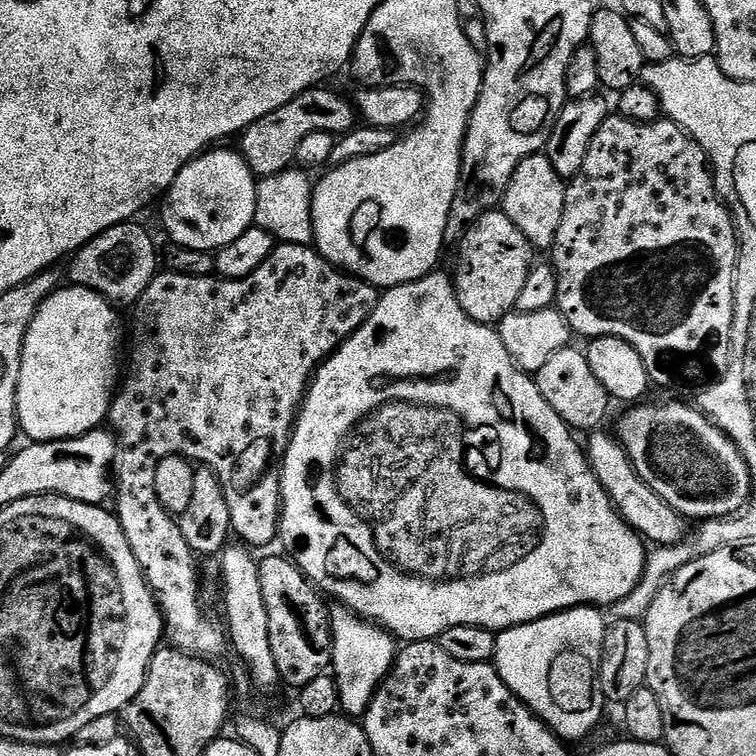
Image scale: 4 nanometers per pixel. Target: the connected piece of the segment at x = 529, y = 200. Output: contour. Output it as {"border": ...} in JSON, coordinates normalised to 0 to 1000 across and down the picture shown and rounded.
{"border":[[[710,204],[701,209],[690,209],[685,214],[685,225],[680,225],[680,235],[675,235],[675,246],[669,251],[664,266],[664,278],[696,310],[705,329],[729,329],[738,302],[743,299],[743,283],[749,272],[747,234],[733,225],[733,214],[728,214],[724,204]]]}

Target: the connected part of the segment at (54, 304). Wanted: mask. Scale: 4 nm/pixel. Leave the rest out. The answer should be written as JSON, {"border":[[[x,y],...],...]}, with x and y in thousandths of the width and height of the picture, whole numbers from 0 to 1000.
{"border":[[[81,378],[75,381],[74,385],[60,394],[56,405],[50,405],[50,415],[45,415],[45,426],[40,426],[40,431],[34,437],[32,462],[29,463],[29,474],[26,475],[24,511],[21,512],[21,554],[24,557],[24,566],[30,575],[33,571],[38,577],[36,579],[38,583],[91,582],[115,571],[128,570],[142,557],[143,542],[148,537],[148,525],[156,517],[156,504],[161,497],[161,481],[159,487],[159,448],[163,447],[164,439],[159,435],[159,418],[152,411],[157,413],[151,406],[148,398],[140,396],[139,392],[132,392],[118,381],[103,381],[99,378]]]}

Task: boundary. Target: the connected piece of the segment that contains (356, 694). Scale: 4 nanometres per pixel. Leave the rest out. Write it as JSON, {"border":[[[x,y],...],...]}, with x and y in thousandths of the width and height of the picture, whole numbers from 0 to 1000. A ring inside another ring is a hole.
{"border":[[[444,802],[439,812],[439,882],[444,896],[450,937],[462,948],[476,950],[487,940],[495,918],[519,886],[526,861],[525,848],[517,836],[509,836],[501,825],[495,825],[471,813],[464,804]]]}

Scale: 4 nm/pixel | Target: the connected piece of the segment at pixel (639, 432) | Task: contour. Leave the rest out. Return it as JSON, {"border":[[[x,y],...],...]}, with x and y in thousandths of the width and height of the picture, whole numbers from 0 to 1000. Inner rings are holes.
{"border":[[[894,529],[885,534],[857,533],[847,532],[832,538],[836,541],[821,553],[820,571],[817,570],[820,587],[854,643],[860,643],[860,648],[865,648],[870,659],[892,669],[892,675],[897,675],[901,683],[915,690],[956,688],[983,677],[997,656],[997,631],[992,627],[983,598],[963,578],[962,571],[955,570],[938,550],[933,550],[925,538],[915,536],[914,540],[913,536],[898,534]]]}

